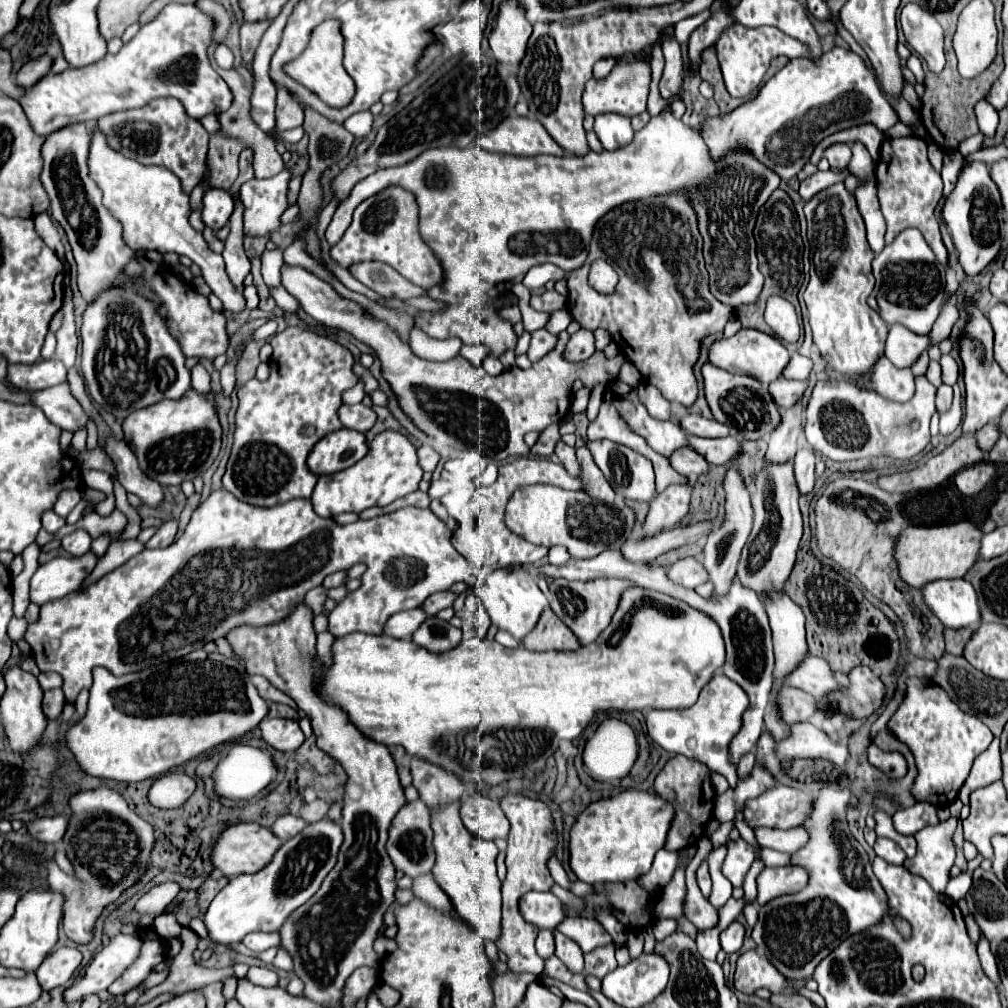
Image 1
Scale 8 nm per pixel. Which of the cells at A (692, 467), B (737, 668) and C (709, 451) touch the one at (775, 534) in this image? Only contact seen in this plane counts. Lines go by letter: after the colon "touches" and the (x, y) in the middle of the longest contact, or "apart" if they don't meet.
A: apart
B: touches (748, 588)
C: apart

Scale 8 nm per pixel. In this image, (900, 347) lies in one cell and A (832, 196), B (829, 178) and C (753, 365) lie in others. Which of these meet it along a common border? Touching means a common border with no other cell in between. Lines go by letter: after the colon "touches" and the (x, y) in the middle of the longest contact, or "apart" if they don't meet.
A: touches (885, 340)
B: apart
C: apart

